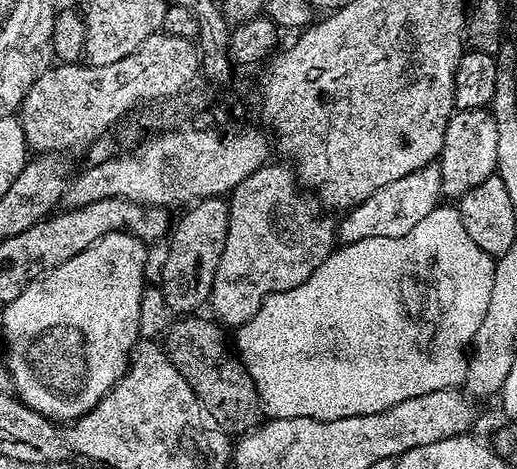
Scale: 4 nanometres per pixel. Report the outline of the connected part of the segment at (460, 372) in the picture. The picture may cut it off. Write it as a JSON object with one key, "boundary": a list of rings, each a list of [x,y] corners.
{"boundary":[[[438,205],[435,210],[428,212],[428,216],[424,216],[424,220],[420,220],[420,224],[416,224],[416,228],[412,228],[412,232],[404,232],[404,236],[368,236],[368,240],[360,240],[356,248],[351,250],[354,251],[351,252],[350,258],[341,258],[341,253],[338,252],[331,254],[313,278],[304,280],[304,284],[300,284],[298,289],[269,294],[264,304],[260,304],[256,316],[252,316],[252,320],[248,320],[243,326],[237,327],[237,353],[248,376],[252,376],[256,384],[263,411],[270,418],[311,418],[323,422],[344,420],[344,416],[368,416],[372,412],[384,412],[404,400],[412,400],[412,396],[424,396],[424,392],[453,390],[461,387],[466,381],[468,351],[480,328],[480,320],[484,320],[484,312],[488,312],[488,299],[492,297],[495,259],[488,252],[484,252],[484,248],[477,246],[472,241],[472,236],[468,236],[464,220],[460,220],[457,205]]]}

